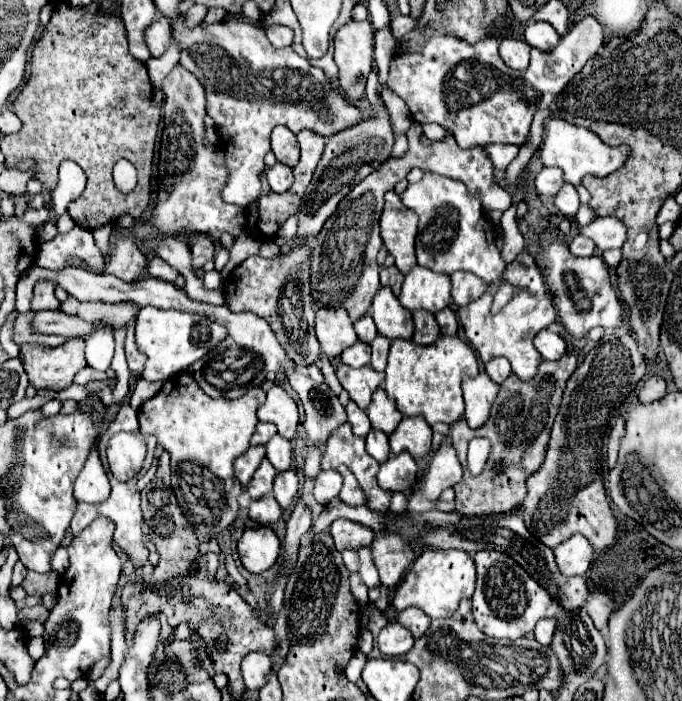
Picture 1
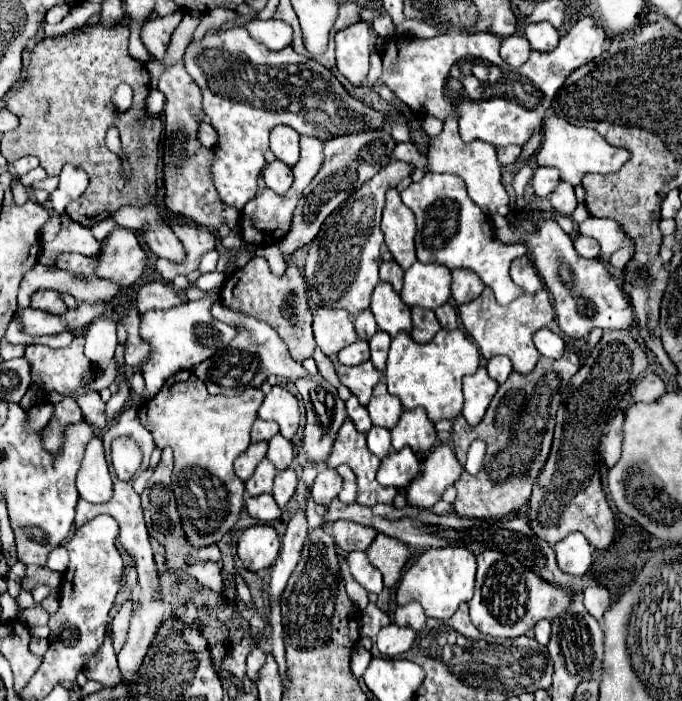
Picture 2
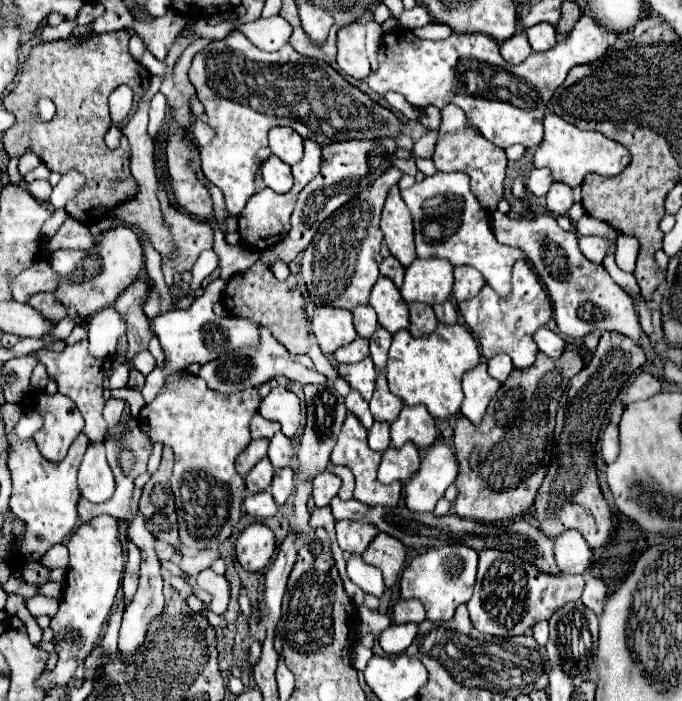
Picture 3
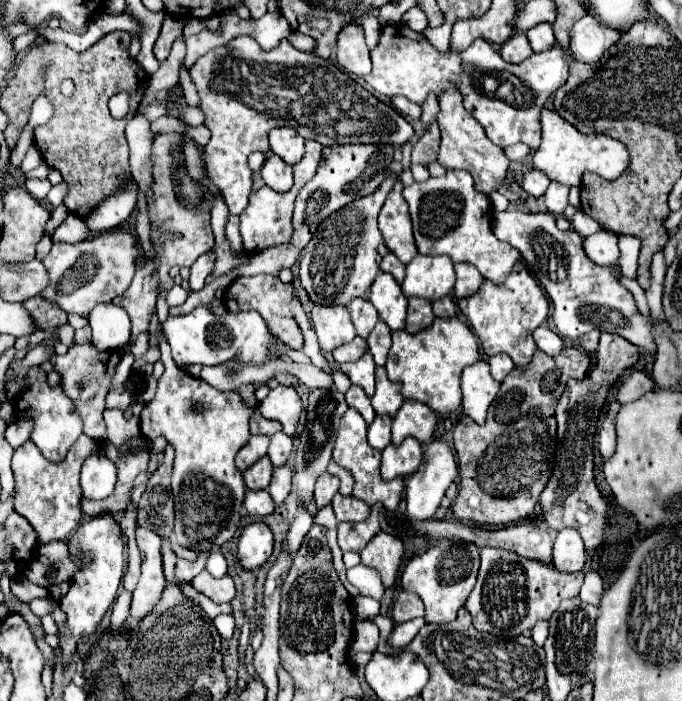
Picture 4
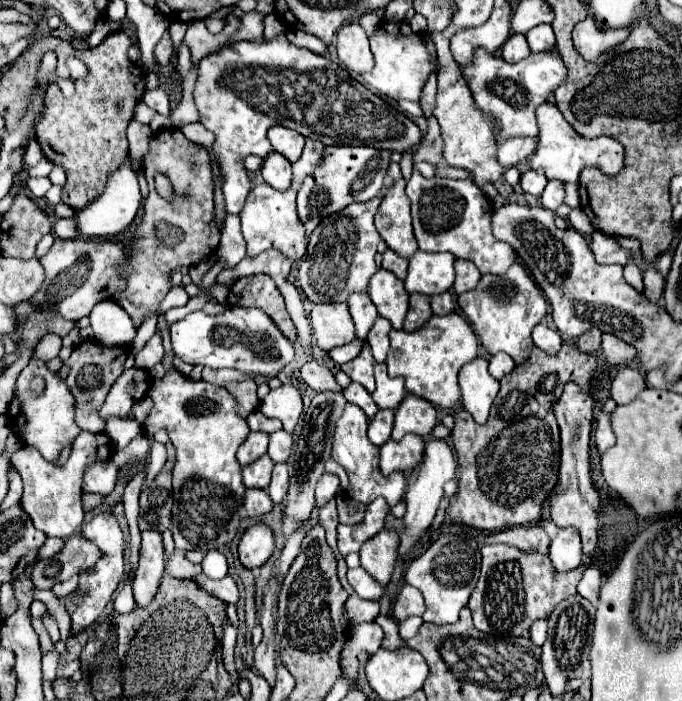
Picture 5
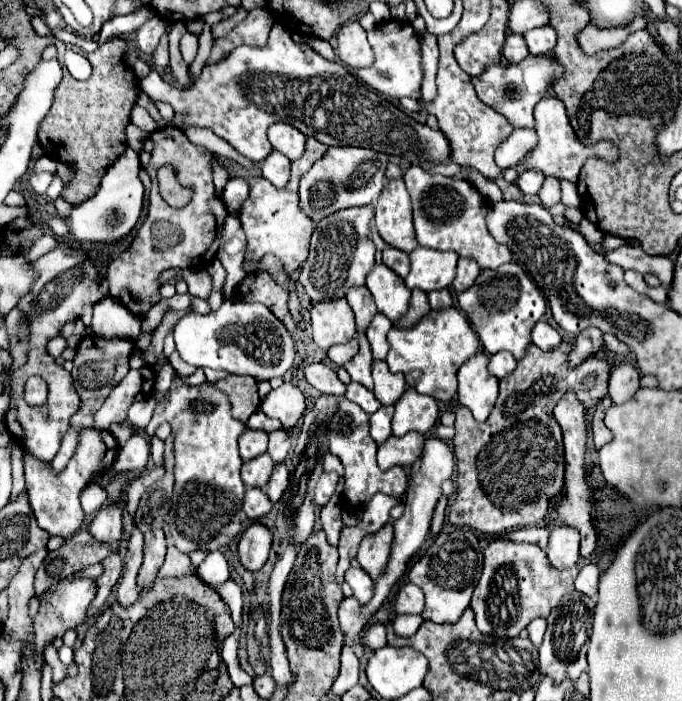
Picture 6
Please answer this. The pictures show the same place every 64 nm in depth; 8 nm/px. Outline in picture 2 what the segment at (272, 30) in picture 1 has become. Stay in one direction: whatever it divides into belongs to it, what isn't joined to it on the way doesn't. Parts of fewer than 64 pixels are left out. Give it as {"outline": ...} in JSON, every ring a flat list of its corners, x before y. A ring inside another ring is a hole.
{"outline":[[255,19,248,23,246,28,250,36,264,44,268,50,280,50,292,42,292,26,284,20]]}

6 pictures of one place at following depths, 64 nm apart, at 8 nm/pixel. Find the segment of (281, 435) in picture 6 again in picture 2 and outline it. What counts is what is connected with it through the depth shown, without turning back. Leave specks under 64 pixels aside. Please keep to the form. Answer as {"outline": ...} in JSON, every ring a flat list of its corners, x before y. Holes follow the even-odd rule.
{"outline":[[276,434,276,436,268,442,268,454,266,454,266,458,268,458,278,470,288,468,290,462,292,462,292,458,294,458,290,440,286,440,284,436]]}

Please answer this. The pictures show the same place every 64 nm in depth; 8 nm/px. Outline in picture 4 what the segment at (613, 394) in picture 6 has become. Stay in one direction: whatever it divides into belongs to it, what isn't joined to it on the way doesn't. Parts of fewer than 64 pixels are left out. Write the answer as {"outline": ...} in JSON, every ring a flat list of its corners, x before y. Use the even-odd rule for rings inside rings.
{"outline":[[632,370,628,372,620,382,618,382,618,392,616,392,616,400,620,404,628,404,638,400,644,392,652,390,654,382,648,374,640,372,640,370]]}

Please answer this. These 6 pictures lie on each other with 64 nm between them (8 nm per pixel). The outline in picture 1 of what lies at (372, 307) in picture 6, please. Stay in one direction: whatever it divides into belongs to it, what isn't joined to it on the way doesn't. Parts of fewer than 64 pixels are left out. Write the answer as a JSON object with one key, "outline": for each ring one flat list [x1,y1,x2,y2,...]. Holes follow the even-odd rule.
{"outline":[[368,314,368,316,362,316,360,320,356,320,354,322,354,328,356,328,356,334,358,334,358,338,362,340,362,342,372,342,374,338,376,338,376,334,378,334,378,330,376,330,376,324,374,324,374,320,372,320,372,316]]}

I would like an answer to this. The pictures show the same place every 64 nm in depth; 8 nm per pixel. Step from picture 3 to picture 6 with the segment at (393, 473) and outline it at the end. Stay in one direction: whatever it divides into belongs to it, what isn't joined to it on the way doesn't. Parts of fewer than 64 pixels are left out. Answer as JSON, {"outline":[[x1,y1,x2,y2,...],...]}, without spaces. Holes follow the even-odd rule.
{"outline":[[408,432,406,436,390,436,378,446,378,466,388,470,392,466,410,466,422,452,426,436,422,432]]}

